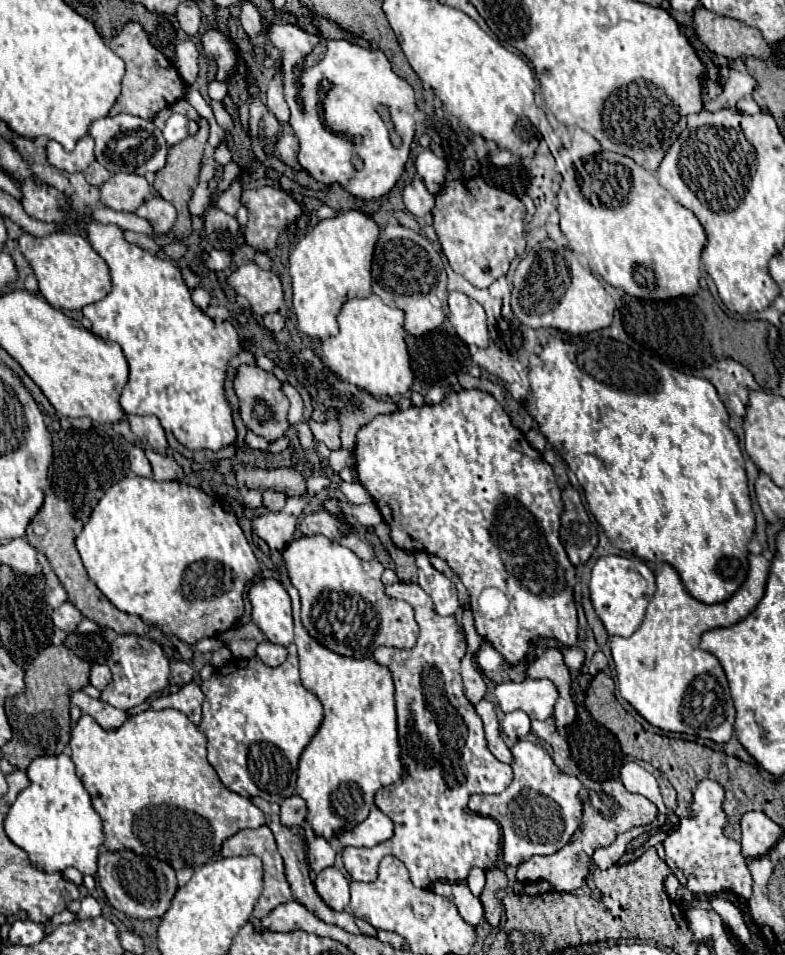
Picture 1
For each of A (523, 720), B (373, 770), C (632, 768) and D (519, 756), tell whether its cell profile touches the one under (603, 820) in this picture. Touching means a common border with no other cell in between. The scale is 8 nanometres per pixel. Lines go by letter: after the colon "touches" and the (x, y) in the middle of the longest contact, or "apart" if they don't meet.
A: touches (530, 728)
B: apart
C: touches (631, 791)
D: touches (582, 810)

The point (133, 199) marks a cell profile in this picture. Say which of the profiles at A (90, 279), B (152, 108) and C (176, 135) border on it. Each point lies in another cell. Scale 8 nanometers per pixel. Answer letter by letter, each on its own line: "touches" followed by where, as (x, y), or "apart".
A: apart
B: apart
C: apart

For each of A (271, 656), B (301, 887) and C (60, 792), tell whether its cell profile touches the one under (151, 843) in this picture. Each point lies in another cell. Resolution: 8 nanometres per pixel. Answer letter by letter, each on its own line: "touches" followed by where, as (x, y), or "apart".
A: apart
B: touches (260, 809)
C: touches (90, 798)

